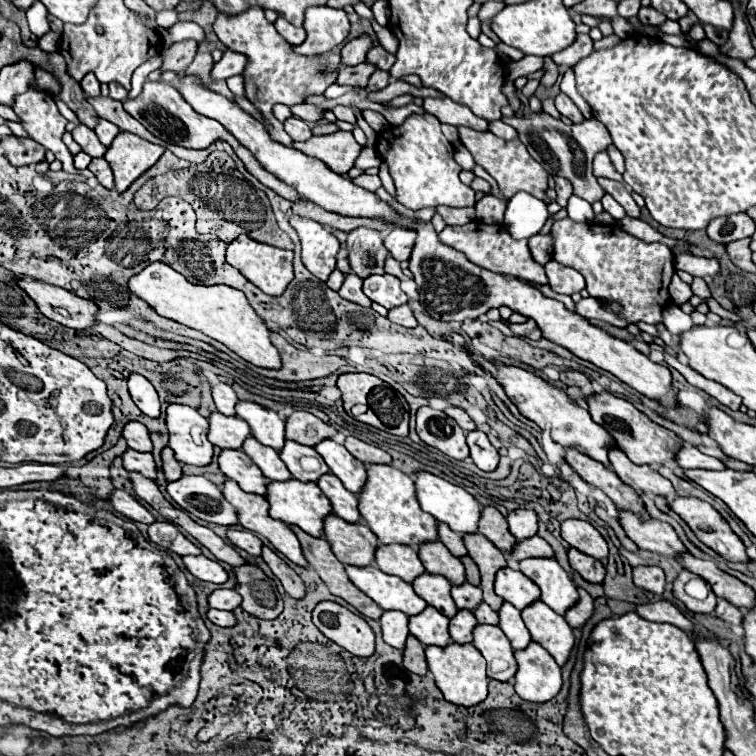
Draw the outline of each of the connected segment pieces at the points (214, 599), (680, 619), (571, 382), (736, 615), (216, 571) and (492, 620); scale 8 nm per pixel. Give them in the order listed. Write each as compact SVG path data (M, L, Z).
M218 586L214 592L208 594L208 604L210 608L220 608L220 610L234 610L240 606L240 594L236 590Z
M660 600L660 602L654 602L654 604L642 604L636 608L636 612L646 618L646 620L654 620L654 622L670 622L674 626L680 626L686 634L694 634L696 628L694 624L672 604L672 602L666 602L666 600Z
M566 370L566 372L562 372L560 380L562 380L564 384L568 384L568 386L578 386L578 388L584 388L584 390L590 388L590 378L584 376L582 372L576 372L576 370Z
M718 600L718 606L716 606L716 616L722 618L724 622L728 622L730 626L742 626L742 620L744 620L744 614L740 608L732 606L730 602L726 600Z
M200 554L200 556L182 556L182 562L184 562L184 566L188 568L188 572L192 572L198 580L222 584L222 582L226 582L226 578L228 578L226 570L224 570L218 562L206 558L206 556L202 556L202 554Z
M480 602L478 608L474 610L474 616L478 622L486 622L486 624L498 624L498 612L492 610L486 602Z

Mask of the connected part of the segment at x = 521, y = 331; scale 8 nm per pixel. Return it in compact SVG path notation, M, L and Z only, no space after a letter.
M532 320L524 322L524 324L510 324L510 322L506 322L506 324L512 330L512 334L518 334L518 336L524 336L524 338L530 338L530 340L542 338L542 330Z

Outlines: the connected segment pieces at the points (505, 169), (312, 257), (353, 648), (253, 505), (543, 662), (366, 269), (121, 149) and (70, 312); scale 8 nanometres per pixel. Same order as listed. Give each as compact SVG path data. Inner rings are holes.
M458 126L458 132L460 132L462 144L472 152L476 164L480 164L498 182L498 186L506 198L512 198L516 192L524 190L524 192L528 192L544 202L550 202L546 198L550 174L526 152L526 146L518 138L516 140L502 140L502 138L494 136L490 130L478 132L478 130L472 130L468 126Z
M292 216L290 226L300 236L304 266L316 278L326 282L330 272L336 268L336 252L340 248L340 242L322 224L316 224L304 216Z
M324 600L324 602L316 604L316 608L312 610L312 618L314 618L314 624L324 632L326 638L340 644L350 654L366 658L366 656L370 656L374 652L374 632L360 614L354 614L352 610L336 604L336 602ZM324 610L336 614L338 626L324 626L320 622L318 616Z
M226 478L226 482L222 484L222 494L236 508L238 522L246 530L252 530L254 534L260 534L260 536L268 538L270 544L278 552L282 552L288 560L292 560L294 564L308 566L304 556L302 556L300 542L298 542L296 534L282 520L276 520L268 514L268 502L266 502L264 496L244 492L230 478Z
M532 640L524 650L516 650L514 656L518 662L514 676L516 694L528 702L552 700L562 686L562 674L548 650Z
M360 226L348 232L346 240L348 260L354 274L360 278L368 278L372 274L384 274L384 262L388 258L388 250L382 242L382 232Z
M118 132L104 154L112 166L116 190L124 192L144 170L156 164L162 152L164 146L160 144L152 144L132 132Z
M20 278L20 288L28 292L28 296L38 304L40 312L46 318L62 326L68 326L74 330L86 330L96 324L98 306L92 300L80 298L64 288L50 286L38 280Z

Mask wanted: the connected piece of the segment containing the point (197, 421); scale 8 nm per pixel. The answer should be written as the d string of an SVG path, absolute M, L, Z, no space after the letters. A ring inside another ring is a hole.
M168 404L166 426L170 434L170 448L176 460L184 464L204 466L212 460L212 444L208 442L208 420L192 406Z

